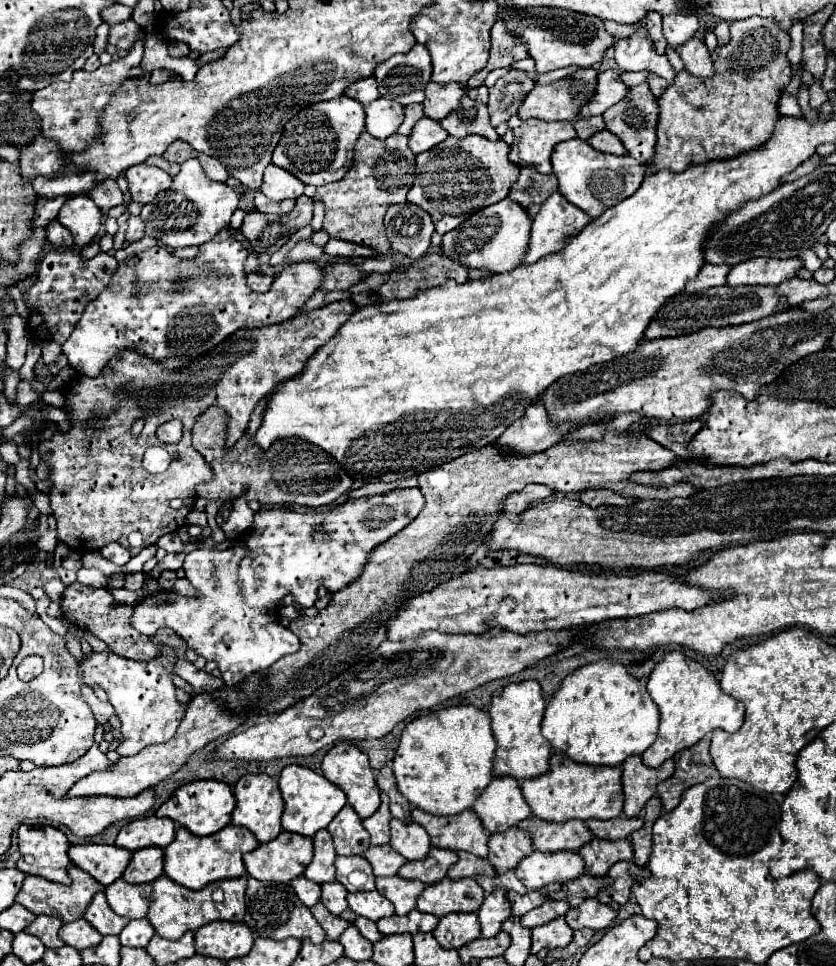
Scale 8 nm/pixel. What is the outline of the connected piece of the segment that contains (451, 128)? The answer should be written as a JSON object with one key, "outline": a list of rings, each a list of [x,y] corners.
{"outline":[[[469,96],[463,98],[461,108],[449,114],[449,118],[441,120],[441,126],[451,134],[451,136],[467,136],[467,134],[479,134],[489,140],[497,140],[499,134],[489,122],[487,106],[481,102],[471,100]]]}

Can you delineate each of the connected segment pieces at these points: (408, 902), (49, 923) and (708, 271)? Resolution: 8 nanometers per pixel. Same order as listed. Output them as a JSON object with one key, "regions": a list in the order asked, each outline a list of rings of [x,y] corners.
{"regions":[[[[401,876],[377,878],[375,882],[377,882],[377,892],[393,902],[395,914],[399,914],[399,916],[409,914],[415,908],[415,902],[417,902],[419,894],[425,888],[423,882],[419,882],[419,880],[403,880]]],[[[39,914],[29,926],[27,926],[27,932],[41,938],[41,942],[47,946],[47,948],[61,948],[63,942],[61,938],[57,936],[59,928],[61,928],[61,920],[59,918],[53,918],[53,916],[45,916],[45,914]]],[[[705,264],[701,268],[701,272],[697,274],[697,278],[685,286],[685,290],[695,292],[695,290],[707,290],[713,286],[723,286],[723,284],[727,284],[729,270],[731,270],[731,266],[725,266],[725,264],[717,264],[717,266]]]]}

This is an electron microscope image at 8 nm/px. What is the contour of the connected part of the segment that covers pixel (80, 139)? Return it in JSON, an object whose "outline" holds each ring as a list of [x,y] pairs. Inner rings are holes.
{"outline":[[[137,42],[125,58],[111,62],[107,66],[99,66],[95,72],[75,70],[71,82],[53,82],[33,94],[31,108],[41,116],[43,134],[45,138],[53,138],[57,142],[63,156],[69,158],[73,154],[85,152],[85,148],[89,148],[97,140],[97,136],[101,134],[99,116],[103,114],[105,104],[109,104],[113,92],[125,80],[129,80],[129,70],[141,64],[141,56],[143,44]]]}

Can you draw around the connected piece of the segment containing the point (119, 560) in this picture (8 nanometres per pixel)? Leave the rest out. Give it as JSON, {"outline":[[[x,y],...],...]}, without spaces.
{"outline":[[[117,542],[103,546],[99,552],[101,552],[103,558],[111,560],[111,562],[117,564],[117,566],[125,566],[125,564],[129,562],[129,558],[131,558],[131,554],[129,554],[121,544],[117,544]]]}

